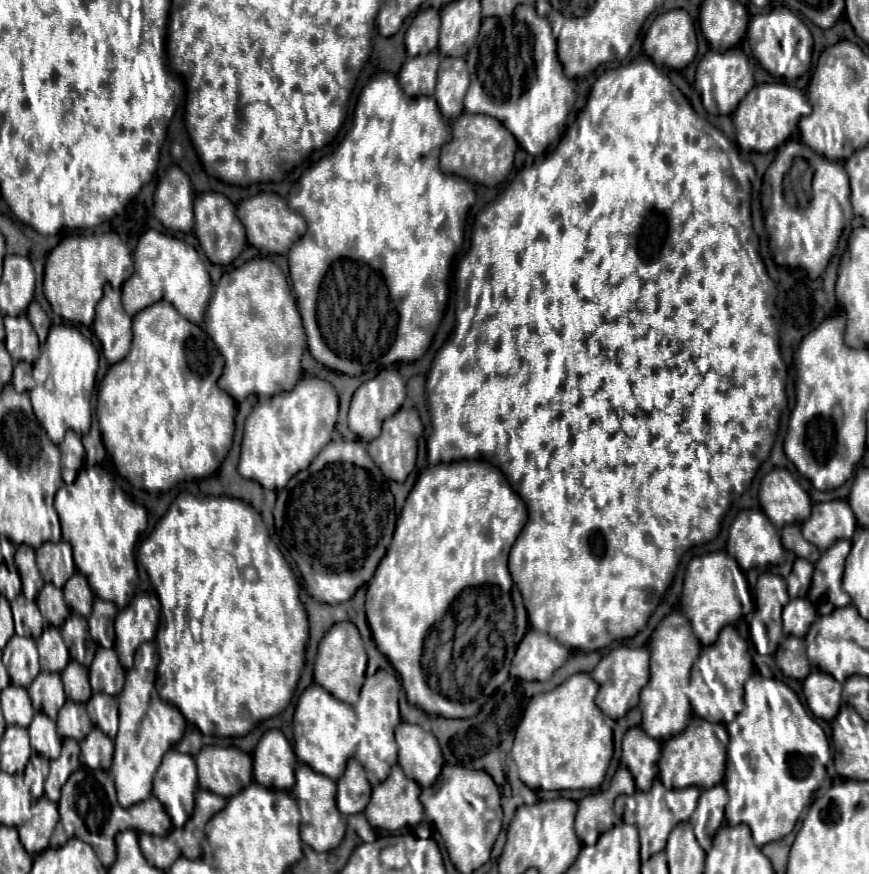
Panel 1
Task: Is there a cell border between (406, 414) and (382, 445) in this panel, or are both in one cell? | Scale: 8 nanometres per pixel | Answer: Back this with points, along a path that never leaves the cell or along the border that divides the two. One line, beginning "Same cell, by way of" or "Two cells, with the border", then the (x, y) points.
Same cell, by way of (386, 429)

